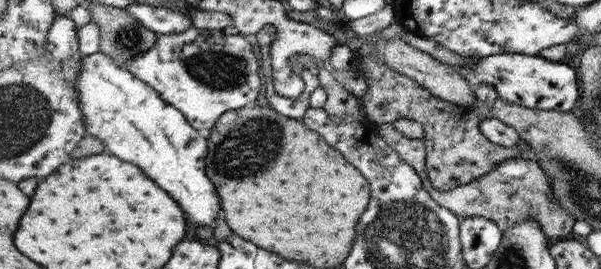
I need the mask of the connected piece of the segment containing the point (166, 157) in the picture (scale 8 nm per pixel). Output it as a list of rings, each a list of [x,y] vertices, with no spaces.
[[[100,49],[96,54],[84,54],[78,87],[82,93],[80,103],[88,119],[88,137],[104,141],[107,152],[114,152],[128,162],[140,164],[140,168],[144,168],[144,172],[148,172],[154,180],[160,180],[160,186],[168,188],[168,192],[180,200],[195,226],[214,228],[222,212],[218,210],[218,194],[212,186],[206,166],[210,154],[210,138],[206,138],[206,134],[200,132],[182,110],[168,102],[148,81],[136,77],[136,73],[119,65],[112,56],[104,54]]]

